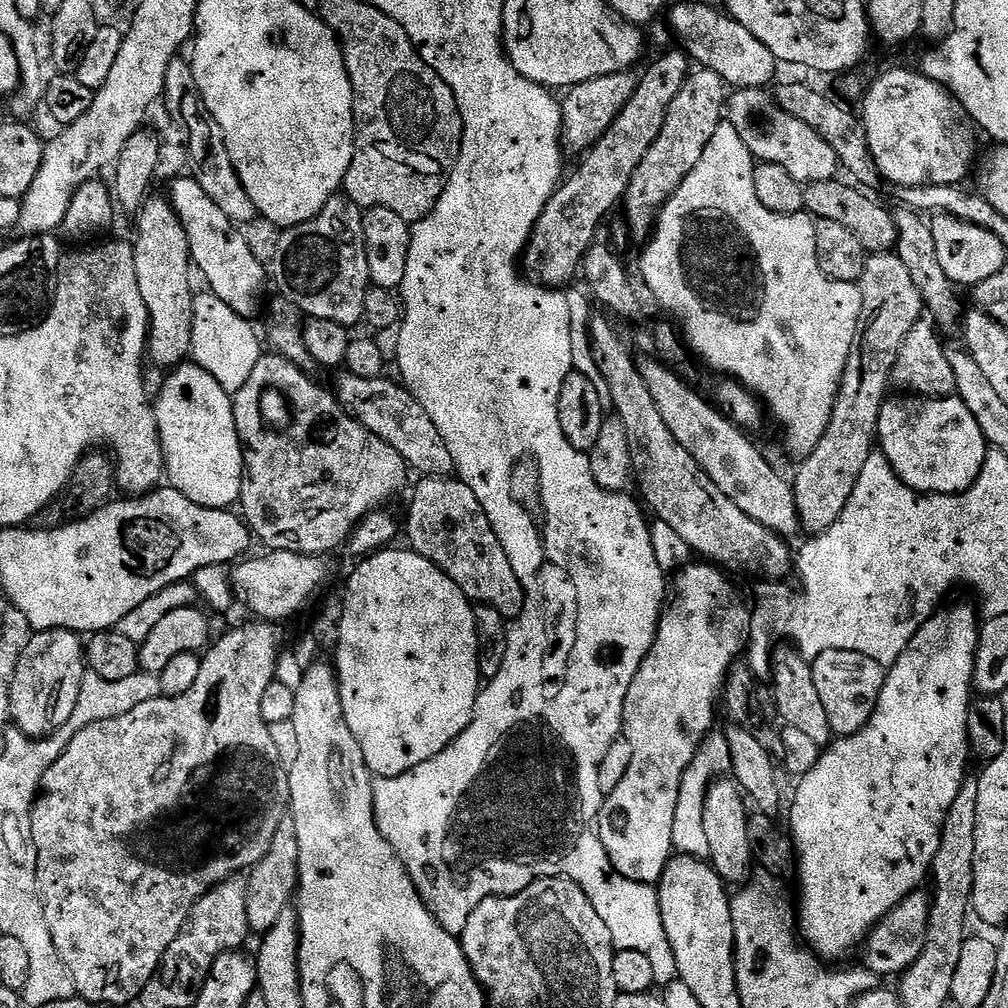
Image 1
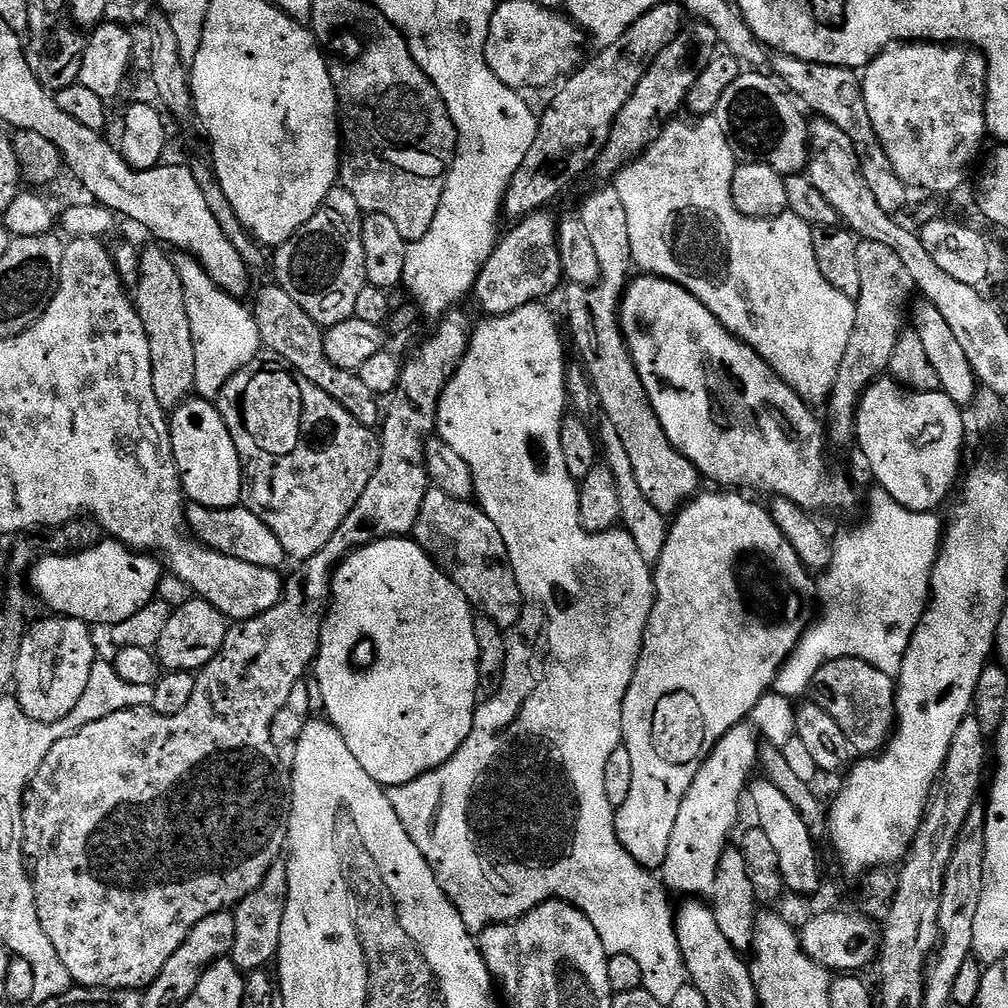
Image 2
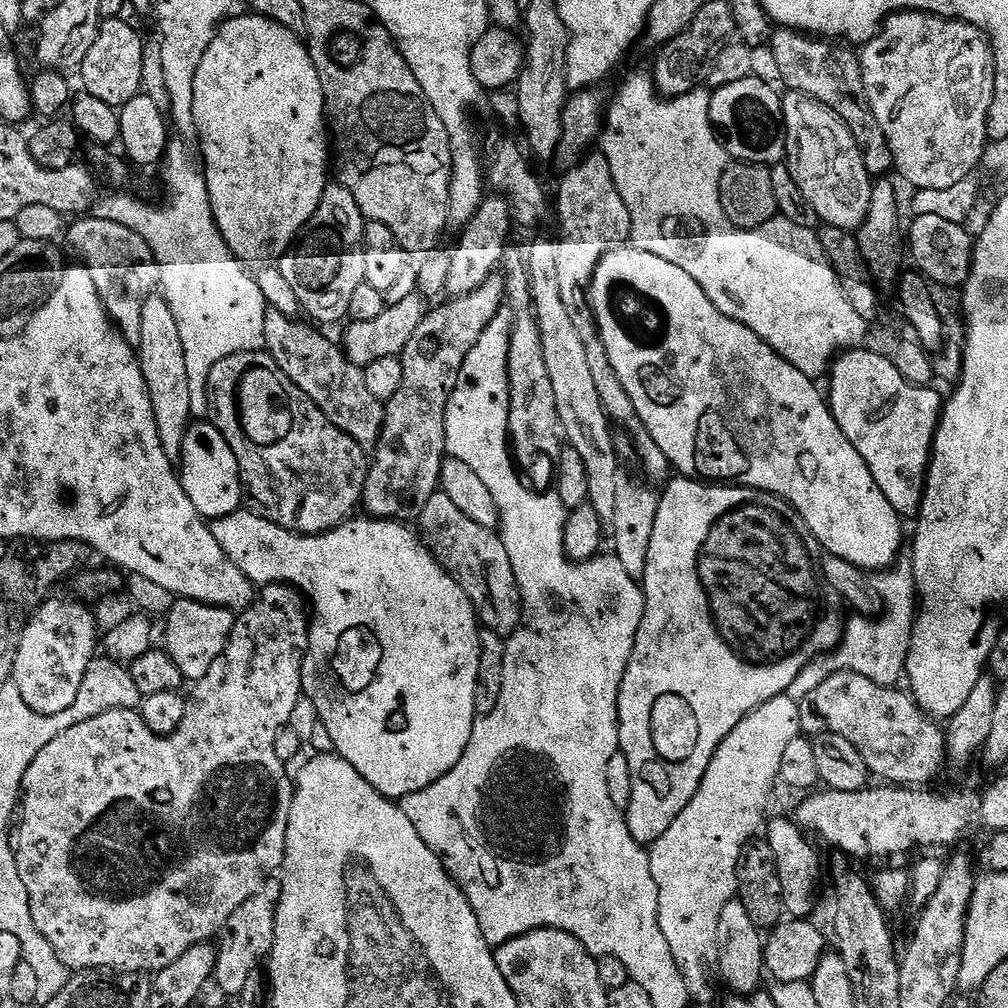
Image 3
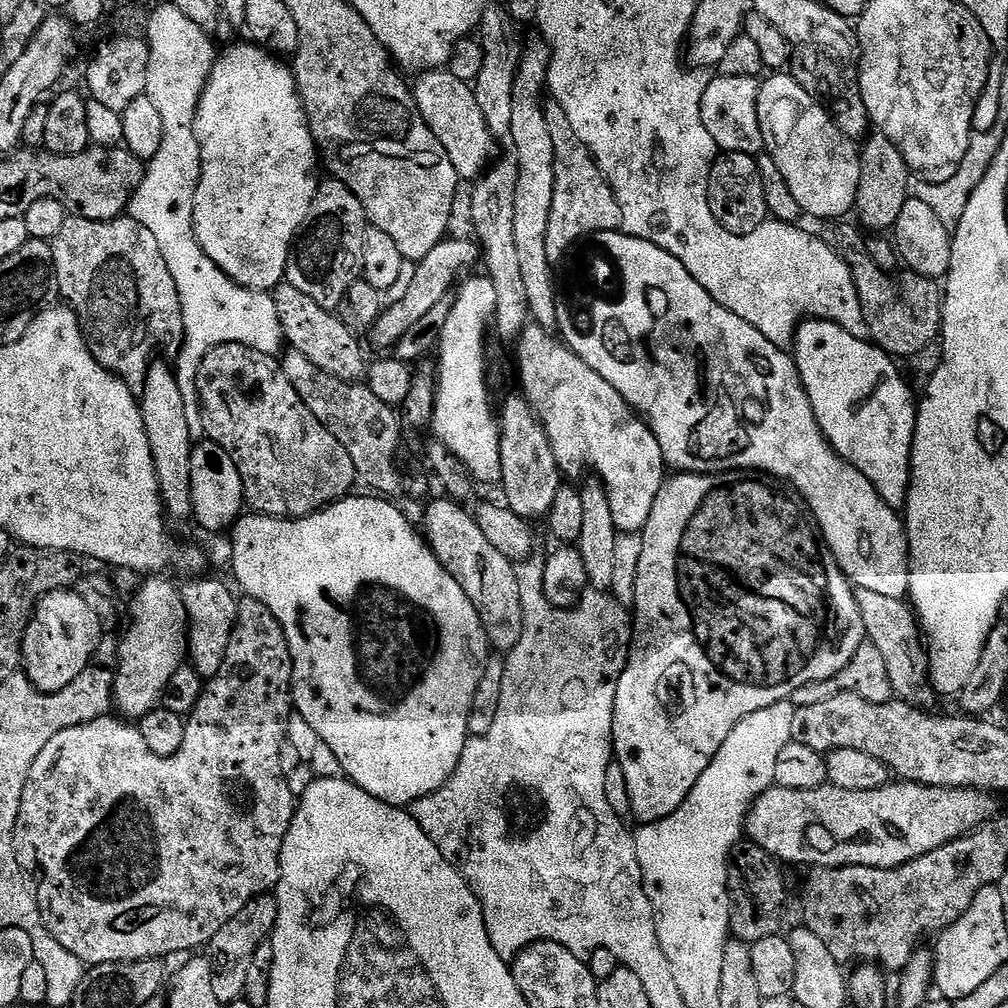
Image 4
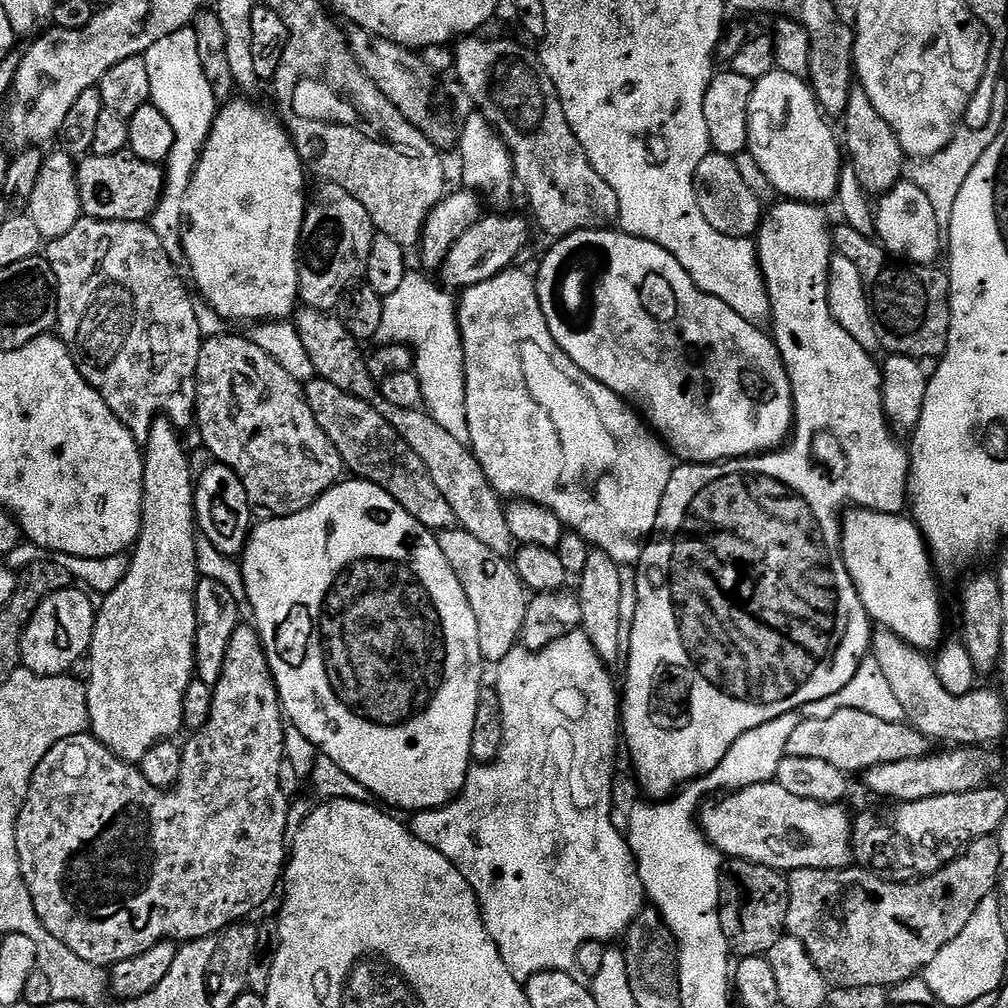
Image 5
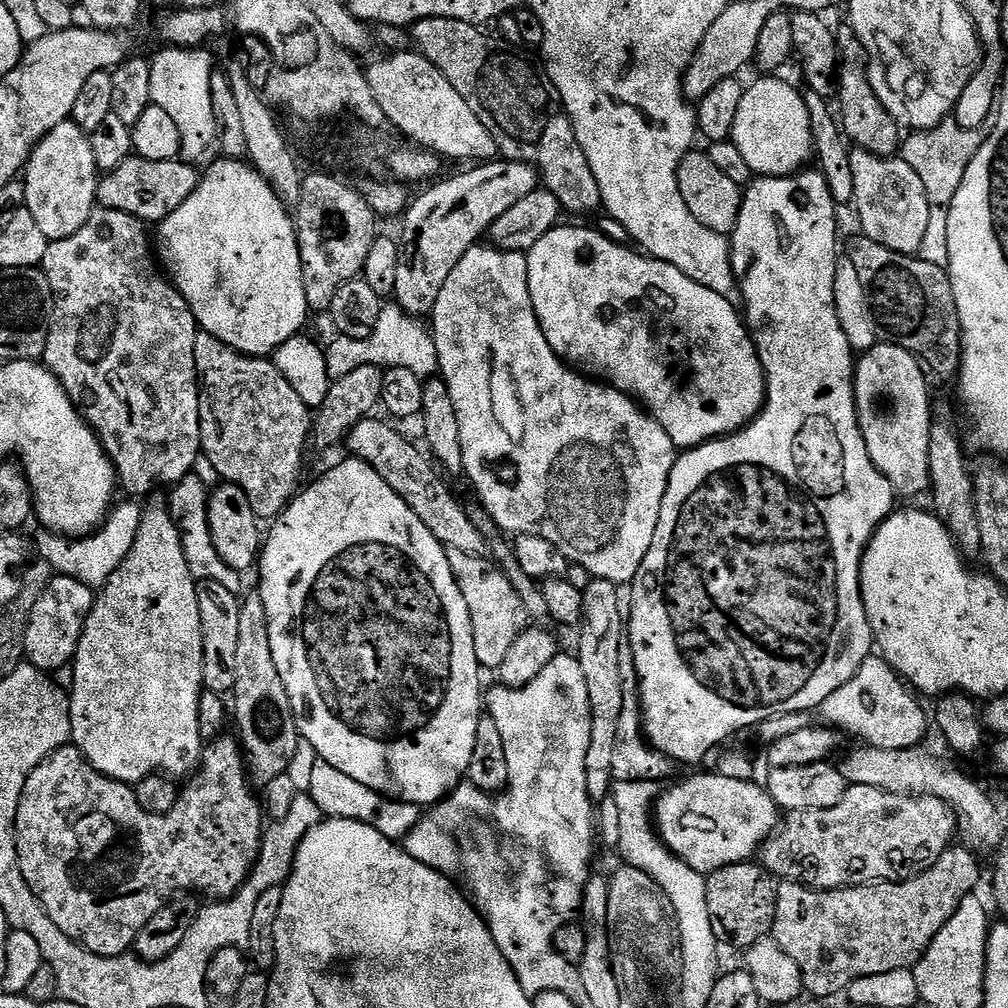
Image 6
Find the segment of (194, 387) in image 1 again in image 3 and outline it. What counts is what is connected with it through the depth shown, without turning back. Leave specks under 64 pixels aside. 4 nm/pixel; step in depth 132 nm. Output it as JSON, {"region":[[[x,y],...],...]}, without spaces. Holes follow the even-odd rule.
{"region":[[[193,422],[186,430],[184,445],[178,461],[178,475],[186,490],[186,498],[194,502],[194,510],[211,522],[241,511],[244,486],[240,483],[238,458],[230,450],[230,442],[212,422]],[[208,423],[208,424],[204,424]]]}

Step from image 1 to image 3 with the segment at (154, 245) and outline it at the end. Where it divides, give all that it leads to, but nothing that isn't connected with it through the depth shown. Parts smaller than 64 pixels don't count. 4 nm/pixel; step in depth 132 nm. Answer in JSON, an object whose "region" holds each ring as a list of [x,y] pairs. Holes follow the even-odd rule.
{"region":[[[154,294],[146,306],[142,306],[138,359],[142,378],[146,378],[150,406],[154,406],[154,422],[158,422],[158,438],[162,438],[162,450],[166,450],[174,462],[179,461],[186,430],[193,423],[194,417],[190,410],[190,378],[186,375],[186,354],[182,354],[182,338],[178,335],[178,318],[174,318],[174,310],[170,310],[163,295]]]}

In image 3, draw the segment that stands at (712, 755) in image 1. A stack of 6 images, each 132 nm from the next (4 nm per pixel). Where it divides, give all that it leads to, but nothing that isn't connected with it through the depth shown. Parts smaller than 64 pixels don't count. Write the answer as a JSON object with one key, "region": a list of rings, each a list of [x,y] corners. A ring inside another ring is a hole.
{"region":[[[788,695],[775,696],[770,698],[770,702],[755,708],[720,743],[686,810],[674,818],[670,830],[666,830],[662,838],[650,845],[650,874],[654,874],[654,886],[658,886],[658,926],[662,926],[670,954],[674,954],[674,962],[678,962],[678,970],[682,970],[686,990],[695,1003],[697,1000],[700,1004],[708,1004],[712,1000],[712,976],[714,980],[714,969],[718,964],[718,918],[722,918],[722,910],[726,910],[728,903],[737,899],[738,858],[749,840],[759,833],[756,831],[765,827],[768,803],[772,800],[772,791],[778,788],[782,754],[788,743],[794,742],[799,735],[800,706]]]}

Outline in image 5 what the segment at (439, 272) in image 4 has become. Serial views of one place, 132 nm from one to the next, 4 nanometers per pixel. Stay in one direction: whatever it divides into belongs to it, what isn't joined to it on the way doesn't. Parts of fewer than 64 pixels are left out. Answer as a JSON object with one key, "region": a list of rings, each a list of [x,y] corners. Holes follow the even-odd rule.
{"region":[[[494,212],[492,216],[480,217],[474,226],[466,230],[447,252],[440,267],[444,283],[449,289],[463,290],[478,282],[489,281],[500,272],[505,272],[515,262],[530,238],[531,223],[511,212]]]}

